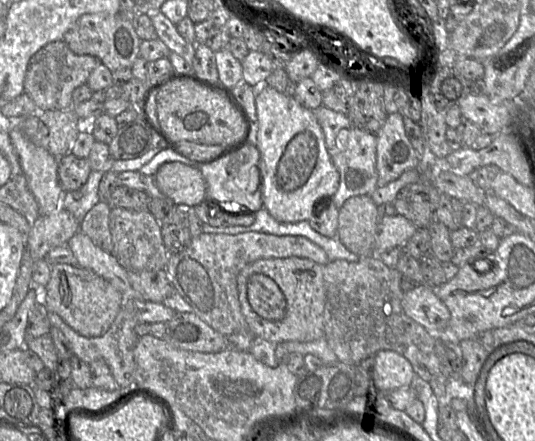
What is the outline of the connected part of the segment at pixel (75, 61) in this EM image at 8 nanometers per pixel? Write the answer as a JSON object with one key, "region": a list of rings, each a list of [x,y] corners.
{"region":[[[63,39],[49,42],[29,60],[24,93],[30,96],[39,110],[70,109],[73,105],[73,91],[87,83],[89,75],[100,63],[95,56],[75,54]]]}

